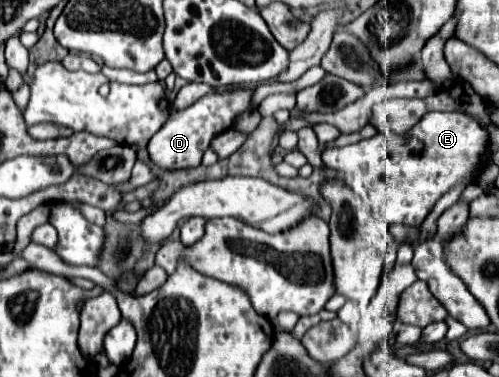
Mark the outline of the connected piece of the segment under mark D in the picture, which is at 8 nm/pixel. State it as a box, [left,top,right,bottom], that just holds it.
[148,91,252,171]

